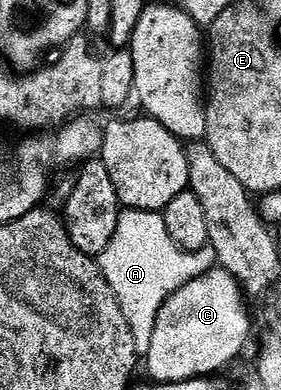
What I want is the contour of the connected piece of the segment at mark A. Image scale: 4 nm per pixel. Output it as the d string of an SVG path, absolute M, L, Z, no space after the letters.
M124 210L120 213L117 232L104 253L98 257L98 263L110 290L126 314L126 322L134 334L136 351L146 354L150 350L150 338L154 338L154 322L158 310L186 282L206 274L217 267L214 250L204 247L193 252L184 252L170 238L166 222L159 212L133 212Z

